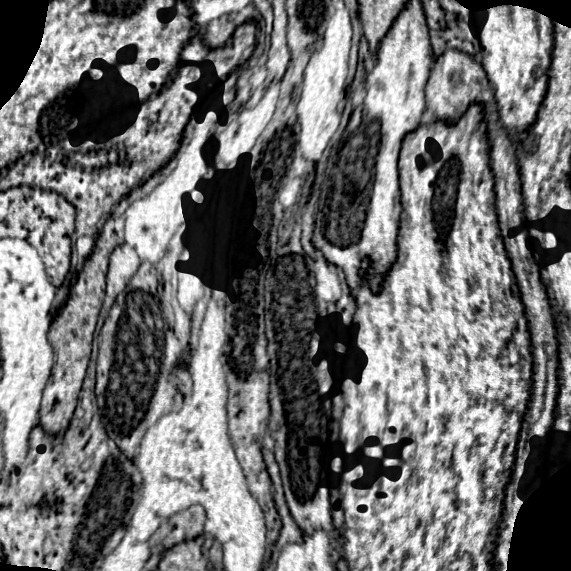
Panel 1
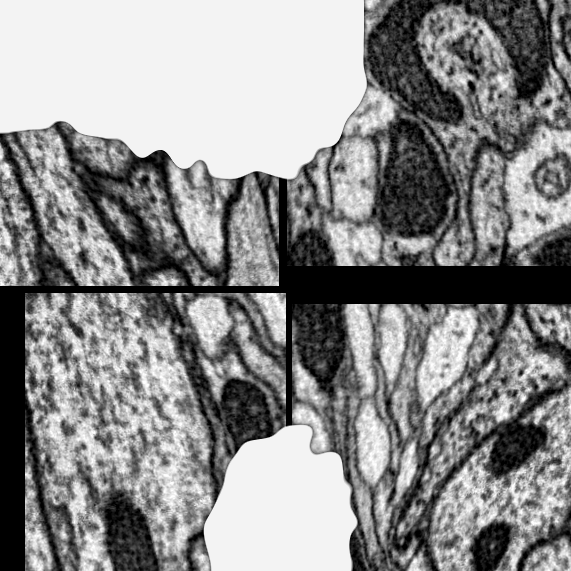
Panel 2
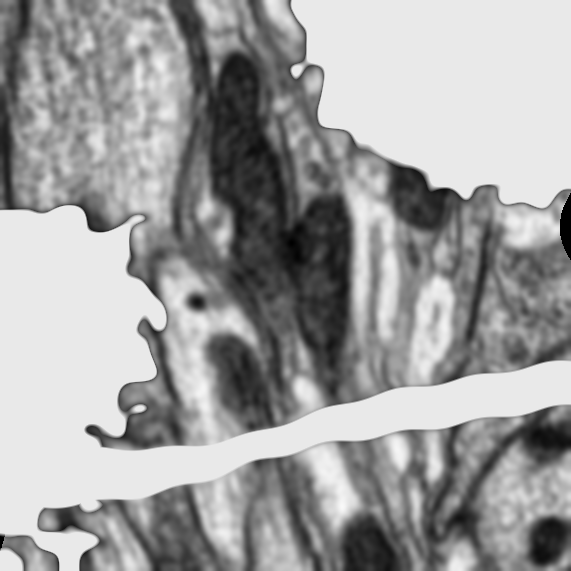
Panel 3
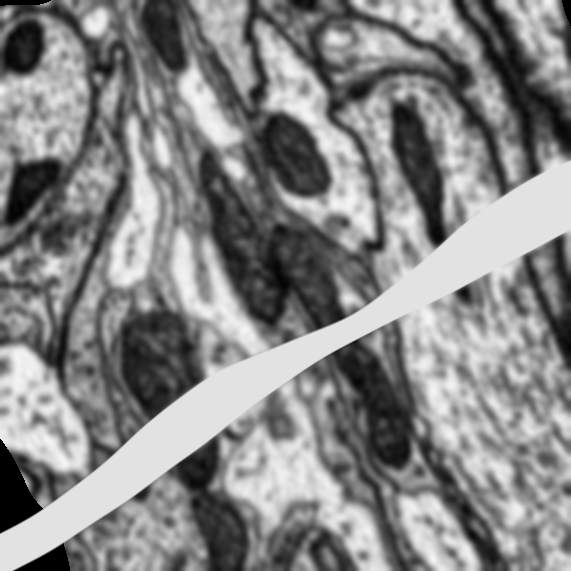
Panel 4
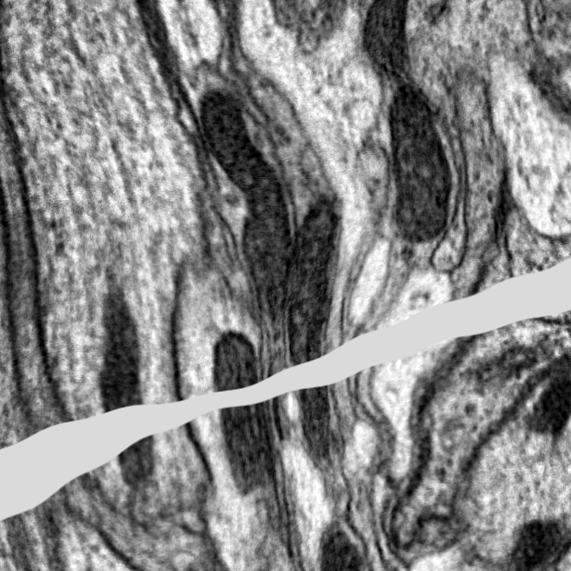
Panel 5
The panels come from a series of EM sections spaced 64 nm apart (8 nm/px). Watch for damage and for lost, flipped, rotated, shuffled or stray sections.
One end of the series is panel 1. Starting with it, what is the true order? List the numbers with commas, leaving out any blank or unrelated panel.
1, 5, 4, 3, 2

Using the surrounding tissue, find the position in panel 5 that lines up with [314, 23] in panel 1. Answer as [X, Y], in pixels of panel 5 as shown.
[336, 558]

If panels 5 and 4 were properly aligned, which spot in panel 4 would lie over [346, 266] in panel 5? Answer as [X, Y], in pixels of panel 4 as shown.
[215, 275]

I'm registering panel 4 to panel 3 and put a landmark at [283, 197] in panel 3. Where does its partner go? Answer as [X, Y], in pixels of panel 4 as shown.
[310, 318]

